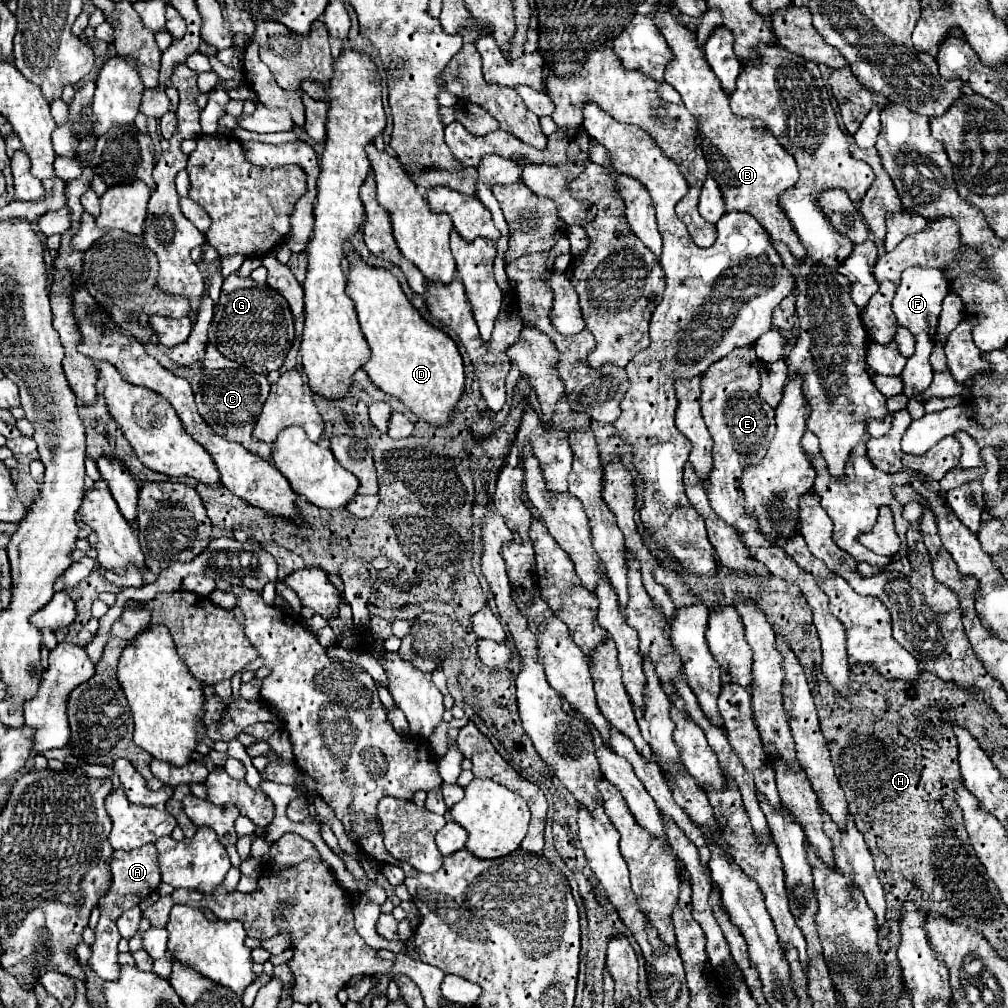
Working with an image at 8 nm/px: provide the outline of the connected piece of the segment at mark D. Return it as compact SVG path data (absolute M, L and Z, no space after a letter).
M351 245L345 247L345 255L351 265L347 295L355 301L361 331L371 347L371 357L363 371L383 393L397 397L419 419L439 427L439 423L449 419L449 411L457 405L465 383L463 361L455 341L419 315L389 269L367 265Z

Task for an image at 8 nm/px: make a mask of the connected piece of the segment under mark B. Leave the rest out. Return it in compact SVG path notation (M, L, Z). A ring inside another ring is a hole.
M659 5L657 11L655 11L655 25L659 27L659 31L665 35L669 47L673 49L673 61L667 63L667 69L665 69L665 81L669 85L673 85L679 95L683 97L683 103L685 107L691 111L691 115L701 123L701 133L703 133L703 151L705 151L705 157L707 159L719 159L721 163L709 163L709 173L711 177L717 181L717 185L721 187L721 193L725 195L725 205L727 205L727 211L747 211L751 213L763 227L765 231L771 235L771 239L775 241L783 241L793 257L797 259L805 259L805 247L799 243L797 239L797 233L793 233L793 227L789 223L789 219L785 217L785 211L779 207L779 195L783 191L787 191L789 187L793 187L799 179L799 173L797 173L797 165L795 165L795 159L793 155L789 155L781 145L779 141L769 133L769 129L765 127L765 123L761 119L743 119L743 117L737 117L733 115L733 111L729 109L729 95L723 91L719 79L715 77L715 73L711 71L703 51L699 49L697 45L697 37L693 31L687 31L687 27L683 27L683 23L677 19L677 15L669 9L669 5Z

